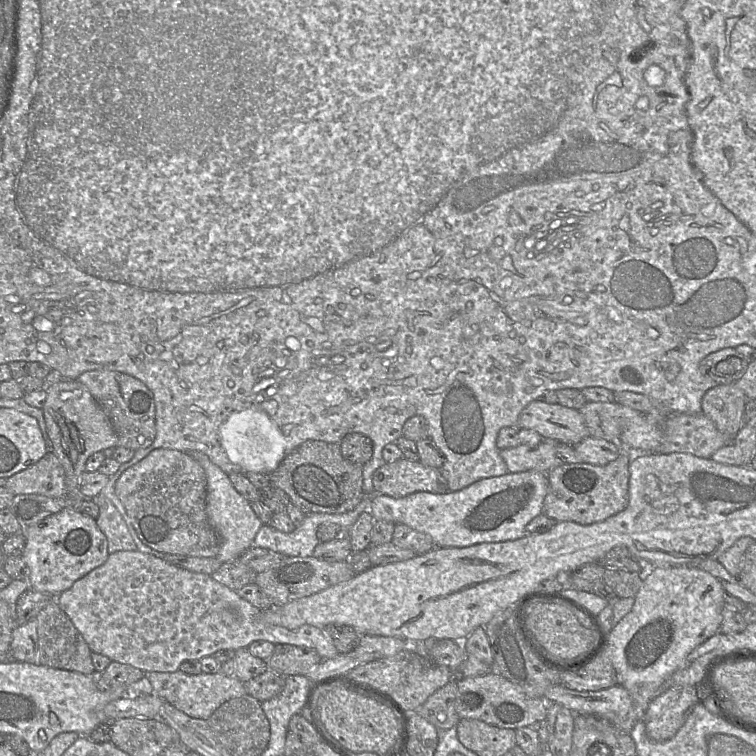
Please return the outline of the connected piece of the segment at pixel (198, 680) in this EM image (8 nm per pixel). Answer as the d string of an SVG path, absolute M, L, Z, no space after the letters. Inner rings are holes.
M150 672L147 678L153 686L154 694L178 710L192 718L208 720L211 715L225 702L246 695L244 683L235 676L226 676L222 673L198 675L176 672Z

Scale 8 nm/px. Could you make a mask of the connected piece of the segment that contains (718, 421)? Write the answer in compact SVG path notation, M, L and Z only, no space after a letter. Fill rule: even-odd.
M718 384L704 394L702 413L732 442L744 425L747 400L744 392L735 384Z

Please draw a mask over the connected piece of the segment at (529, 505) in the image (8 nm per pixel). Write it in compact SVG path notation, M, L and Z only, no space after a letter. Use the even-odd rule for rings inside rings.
M509 472L502 476L478 480L461 490L445 494L422 491L399 498L375 494L369 512L374 520L405 524L429 535L436 547L464 548L524 537L528 523L543 513L548 487L547 473Z

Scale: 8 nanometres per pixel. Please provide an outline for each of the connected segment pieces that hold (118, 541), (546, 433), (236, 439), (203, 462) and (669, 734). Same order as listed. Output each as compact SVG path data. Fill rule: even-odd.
M102 492L91 500L99 507L99 516L95 520L99 529L107 538L108 553L136 551L136 545L127 528L126 522L113 503Z
M540 399L523 409L517 427L536 431L544 441L572 446L590 436L579 410L559 403L548 404Z
M245 409L232 413L220 426L219 440L228 459L240 466L244 473L269 475L286 456L284 435L268 414L258 409Z
M197 451L185 453L190 454L200 464L206 475L206 513L220 542L220 548L215 557L221 563L237 560L251 548L255 536L263 524L253 511L250 502L234 488L229 476L213 464L208 456Z
M678 686L664 690L651 700L644 714L647 736L658 742L672 738L698 703L701 701L696 686Z

